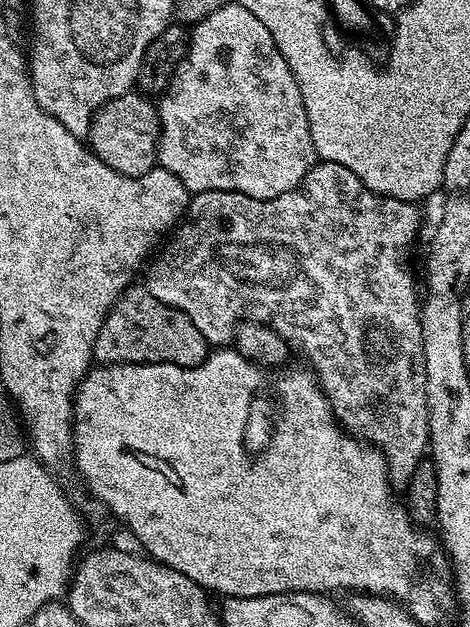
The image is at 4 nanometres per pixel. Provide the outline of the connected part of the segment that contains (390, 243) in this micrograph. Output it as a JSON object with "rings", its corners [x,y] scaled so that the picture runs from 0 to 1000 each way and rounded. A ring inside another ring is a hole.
{"rings":[[[691,255],[666,262],[651,284],[626,303],[591,309],[591,316],[551,319],[504,306],[419,306],[400,321],[400,335],[381,357],[355,378],[353,388],[321,410],[313,423],[315,447],[311,456],[336,482],[370,488],[394,498],[421,520],[421,526],[443,541],[445,550],[485,552],[496,547],[504,523],[521,514],[564,517],[583,525],[611,545],[615,557],[640,568],[645,579],[668,595],[672,611],[689,624],[698,646],[717,676],[745,695],[789,708],[817,722],[817,738],[826,742],[826,762],[836,774],[866,775],[881,750],[913,719],[911,705],[911,604],[902,582],[902,541],[898,539],[898,502],[891,490],[877,491],[868,477],[877,472],[877,440],[860,429],[847,410],[877,389],[885,368],[894,364],[894,344],[885,340],[887,327],[872,319],[849,319],[828,313],[809,313],[789,306],[781,297],[736,265],[719,265]]]}

